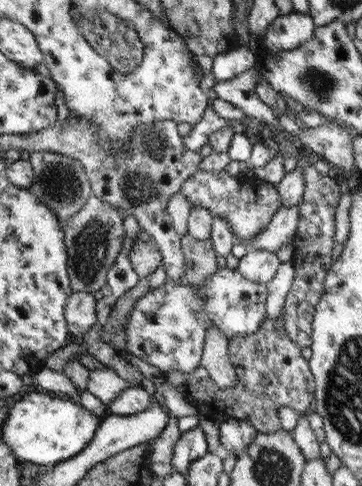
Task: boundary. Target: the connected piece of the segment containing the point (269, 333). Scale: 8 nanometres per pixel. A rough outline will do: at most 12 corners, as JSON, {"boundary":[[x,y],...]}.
{"boundary":[[283,312],[233,336],[238,378],[205,368],[166,380],[218,421],[283,429],[281,406],[312,410],[315,379]]}

